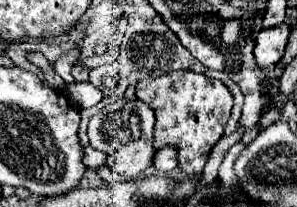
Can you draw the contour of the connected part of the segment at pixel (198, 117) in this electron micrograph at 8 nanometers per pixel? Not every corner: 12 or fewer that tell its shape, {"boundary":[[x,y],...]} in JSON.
{"boundary":[[177,70],[141,80],[155,146],[177,146],[201,174],[233,96],[221,80]]}

